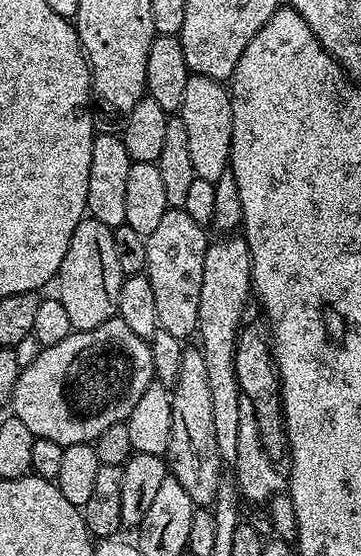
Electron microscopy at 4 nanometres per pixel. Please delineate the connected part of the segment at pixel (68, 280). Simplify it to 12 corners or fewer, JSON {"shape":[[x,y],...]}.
{"shape":[[85,217],[54,280],[73,331],[117,318],[113,228]]}

